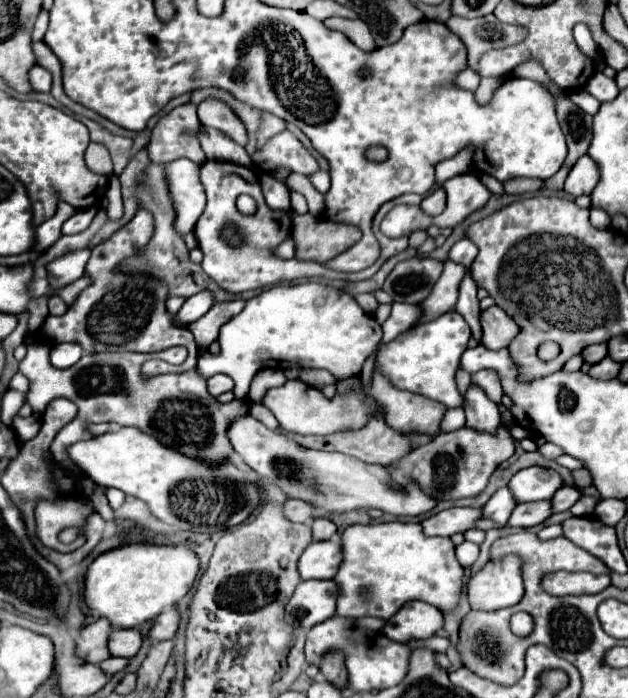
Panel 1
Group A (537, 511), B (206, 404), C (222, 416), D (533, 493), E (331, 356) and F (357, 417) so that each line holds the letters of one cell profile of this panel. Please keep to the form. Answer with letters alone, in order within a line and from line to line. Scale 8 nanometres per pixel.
A
B C
D
E
F

